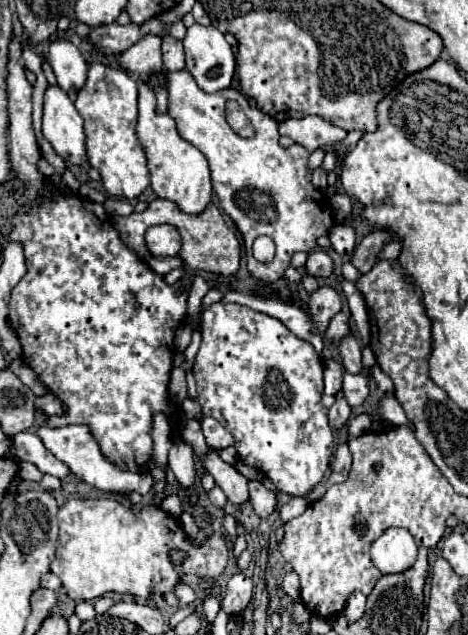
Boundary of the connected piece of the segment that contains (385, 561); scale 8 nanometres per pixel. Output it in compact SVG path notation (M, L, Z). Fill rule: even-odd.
M388 528L372 544L372 562L382 574L408 570L416 560L418 546L406 528Z

